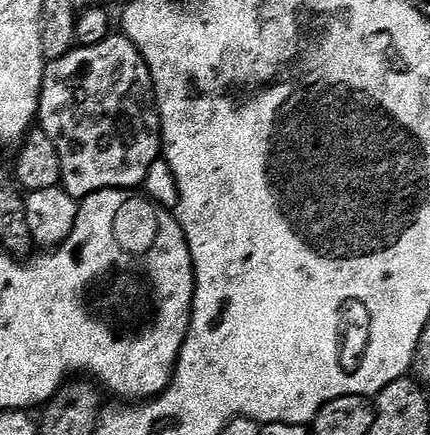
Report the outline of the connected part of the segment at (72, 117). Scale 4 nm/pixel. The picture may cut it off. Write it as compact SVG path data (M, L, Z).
M111 34L104 42L96 42L96 46L76 46L64 54L64 58L47 63L37 123L40 131L52 138L56 154L60 154L61 188L79 202L85 196L109 188L141 189L148 170L160 159L162 120L158 117L158 102L154 99L152 74L138 47L124 34Z

